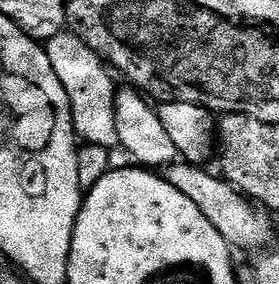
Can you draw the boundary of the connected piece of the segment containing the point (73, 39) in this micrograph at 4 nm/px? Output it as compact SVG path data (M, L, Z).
M61 32L46 42L48 59L51 61L55 75L62 81L71 101L72 123L78 138L89 144L78 150L79 185L82 189L94 187L105 174L111 170L109 151L105 147L116 148L119 145L118 129L114 125L114 101L116 88L104 60L94 53L75 33Z

